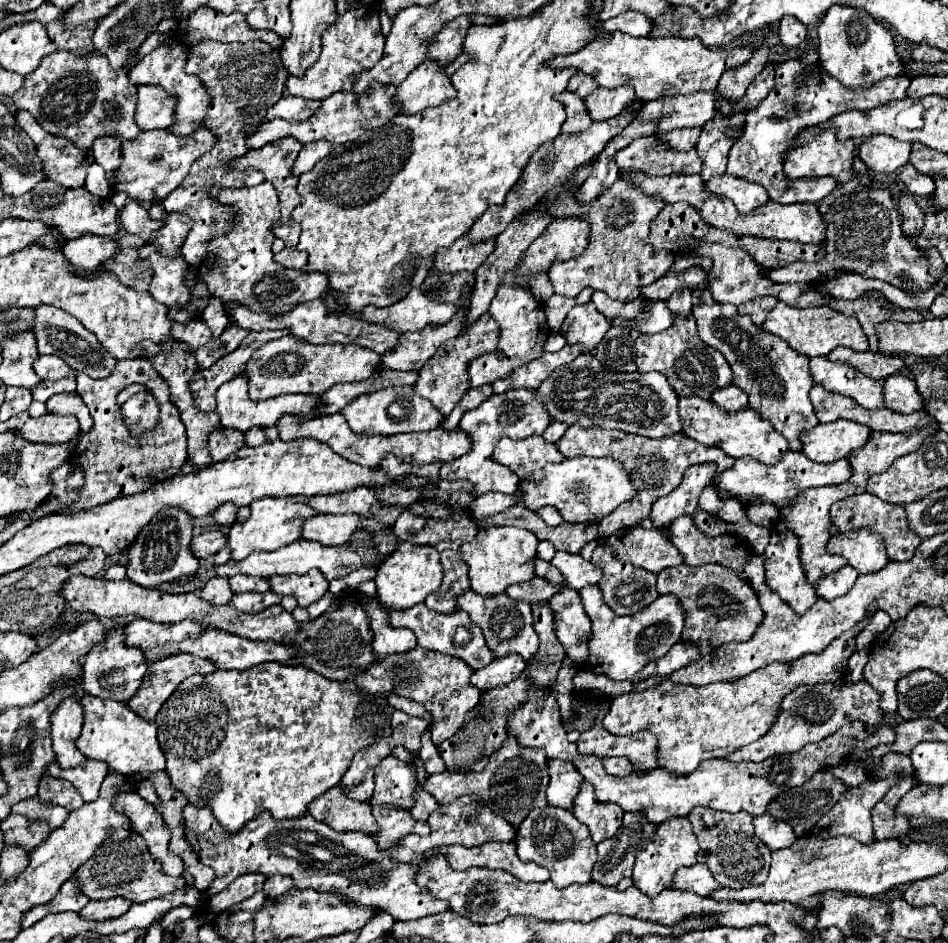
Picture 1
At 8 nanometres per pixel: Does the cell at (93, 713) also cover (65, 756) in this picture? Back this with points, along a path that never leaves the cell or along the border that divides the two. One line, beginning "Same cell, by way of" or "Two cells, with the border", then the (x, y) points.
Two cells, with the border (80, 697), (79, 702), (83, 709), (83, 725), (82, 732), (80, 736), (77, 736), (75, 744), (78, 751), (83, 753), (89, 760)

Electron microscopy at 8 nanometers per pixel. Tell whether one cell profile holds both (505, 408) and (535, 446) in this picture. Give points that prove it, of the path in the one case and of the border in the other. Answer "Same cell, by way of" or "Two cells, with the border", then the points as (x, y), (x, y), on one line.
Two cells, with the border (521, 480), (509, 467), (498, 463), (492, 457), (494, 449), (500, 442), (500, 439), (503, 438), (516, 440), (534, 435), (542, 436)

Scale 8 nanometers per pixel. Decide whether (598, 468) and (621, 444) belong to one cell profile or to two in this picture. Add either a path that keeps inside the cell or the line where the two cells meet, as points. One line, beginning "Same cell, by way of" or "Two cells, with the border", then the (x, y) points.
Two cells, with the border (565, 458), (579, 456), (611, 457), (621, 463), (621, 466), (630, 478), (630, 483), (635, 488)

